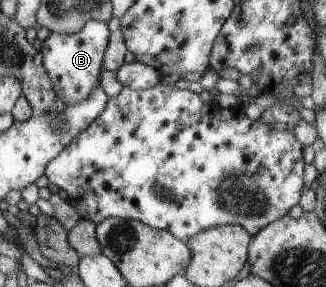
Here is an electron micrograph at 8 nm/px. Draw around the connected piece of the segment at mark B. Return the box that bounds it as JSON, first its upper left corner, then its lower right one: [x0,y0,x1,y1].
[40,20,110,106]

